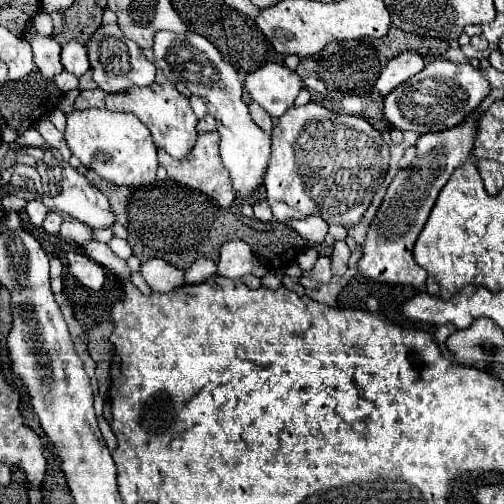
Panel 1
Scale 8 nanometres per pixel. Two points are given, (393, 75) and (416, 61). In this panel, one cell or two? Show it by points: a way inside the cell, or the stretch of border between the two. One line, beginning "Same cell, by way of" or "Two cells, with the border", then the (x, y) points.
Same cell, by way of (404, 70)

